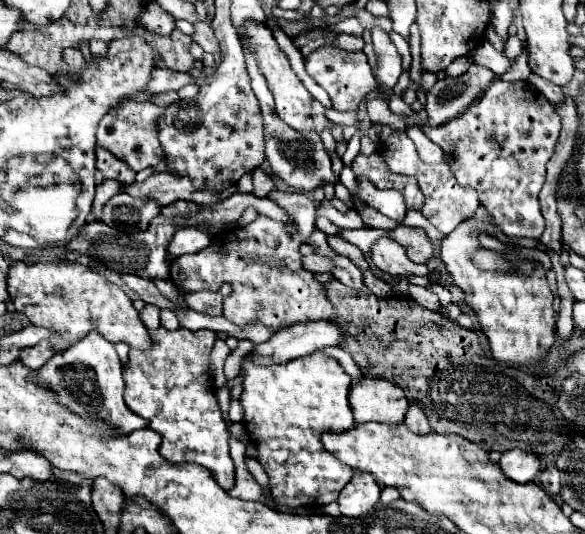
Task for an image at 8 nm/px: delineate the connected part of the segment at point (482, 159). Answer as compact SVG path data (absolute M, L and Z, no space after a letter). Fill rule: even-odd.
M496 79L482 99L474 105L470 105L462 115L456 119L432 127L426 121L416 121L416 117L402 115L406 127L420 127L424 135L442 147L446 155L446 163L452 167L454 177L466 185L478 191L480 203L488 209L494 223L508 235L508 237L532 237L538 239L544 231L544 217L540 213L538 193L546 181L546 163L554 153L554 145L560 133L560 117L554 109L554 105L528 81L504 81Z

